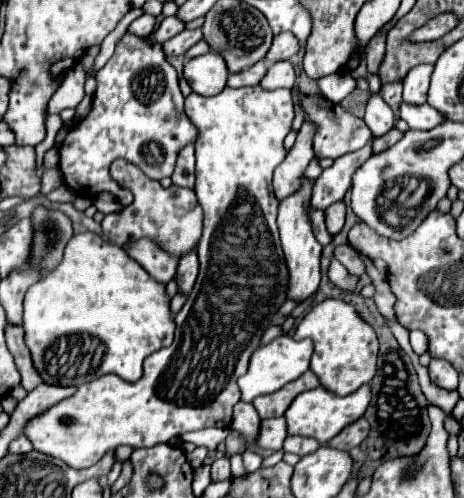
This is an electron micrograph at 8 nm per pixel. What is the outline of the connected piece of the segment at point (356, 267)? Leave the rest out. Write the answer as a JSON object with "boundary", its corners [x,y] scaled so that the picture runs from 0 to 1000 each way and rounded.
{"boundary":[[[733,492],[733,496],[720,500],[720,516],[746,536],[746,544],[750,544],[754,552],[763,552],[763,556],[784,552],[784,528],[780,528],[780,520],[767,512],[763,500]]]}

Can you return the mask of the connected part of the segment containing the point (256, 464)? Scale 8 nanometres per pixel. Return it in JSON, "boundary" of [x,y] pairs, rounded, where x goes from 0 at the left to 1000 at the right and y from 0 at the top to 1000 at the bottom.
{"boundary":[[[526,906],[522,918],[526,918],[526,938],[530,938],[534,950],[560,942],[560,934],[565,934],[565,918],[560,918],[556,910],[547,910],[547,906]]]}

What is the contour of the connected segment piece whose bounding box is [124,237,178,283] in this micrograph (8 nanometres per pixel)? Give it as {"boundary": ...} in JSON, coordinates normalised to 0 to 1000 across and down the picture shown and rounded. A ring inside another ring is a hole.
{"boundary":[[[306,476],[302,484],[280,484],[276,492],[267,492],[267,500],[336,564],[362,568],[379,552],[384,520],[371,516],[366,508],[353,508],[353,500],[345,500],[345,492],[336,492],[336,484],[319,480],[319,476]]]}

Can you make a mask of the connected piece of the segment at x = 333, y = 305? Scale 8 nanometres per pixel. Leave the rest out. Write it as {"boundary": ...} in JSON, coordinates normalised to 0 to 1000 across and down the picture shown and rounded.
{"boundary":[[[703,600],[681,608],[668,629],[638,657],[634,681],[668,677],[677,685],[677,713],[668,741],[685,753],[690,773],[724,793],[754,793],[784,769],[797,769],[810,749],[815,717],[815,677],[810,665],[750,612],[733,600]]]}

